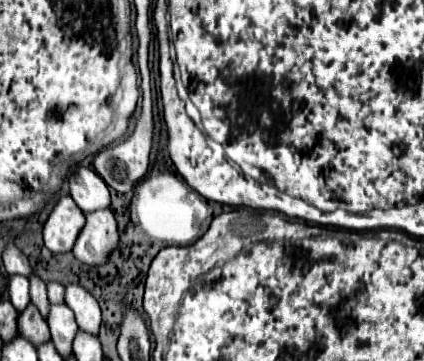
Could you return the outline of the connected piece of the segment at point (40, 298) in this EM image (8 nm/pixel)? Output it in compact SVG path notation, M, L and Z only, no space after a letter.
M31 272L31 274L29 274L29 284L31 284L31 302L35 302L35 306L39 306L39 312L43 314L43 318L47 318L49 300L47 300L45 282L43 282L35 272Z

